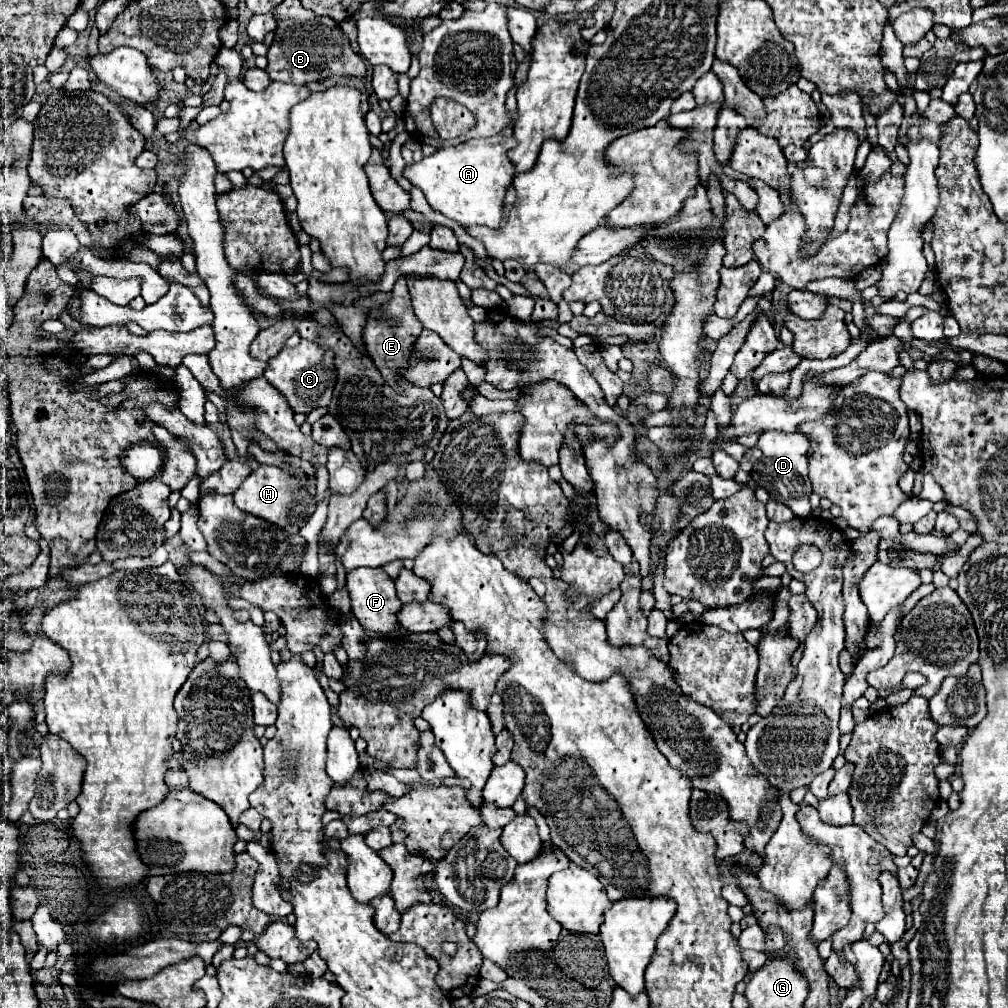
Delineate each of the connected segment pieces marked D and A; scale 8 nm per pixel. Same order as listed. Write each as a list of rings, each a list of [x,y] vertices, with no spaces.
[[[764,432],[758,438],[756,448],[762,450],[762,458],[752,468],[752,482],[756,486],[762,486],[768,490],[772,500],[780,500],[786,504],[794,516],[808,518],[810,516],[810,494],[812,486],[808,480],[808,458],[812,454],[812,446],[808,436],[796,432],[792,436],[784,432]]]
[[[492,136],[468,140],[458,146],[436,150],[432,156],[404,168],[404,176],[412,186],[420,188],[428,204],[444,216],[462,226],[488,226],[500,228],[504,212],[504,196],[514,178],[514,166],[508,160],[508,150],[516,146],[514,136]]]

